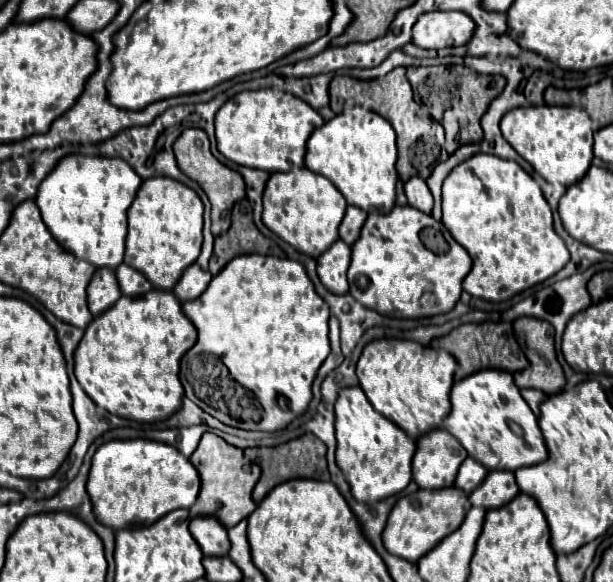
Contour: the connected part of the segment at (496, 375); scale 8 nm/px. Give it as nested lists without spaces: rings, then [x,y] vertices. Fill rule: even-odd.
[[[479,370],[479,374],[455,382],[451,390],[451,412],[445,418],[443,428],[449,430],[467,454],[487,470],[515,472],[521,466],[539,464],[547,458],[537,418],[519,394],[511,372],[505,370]],[[489,450],[493,456],[489,456]]]

